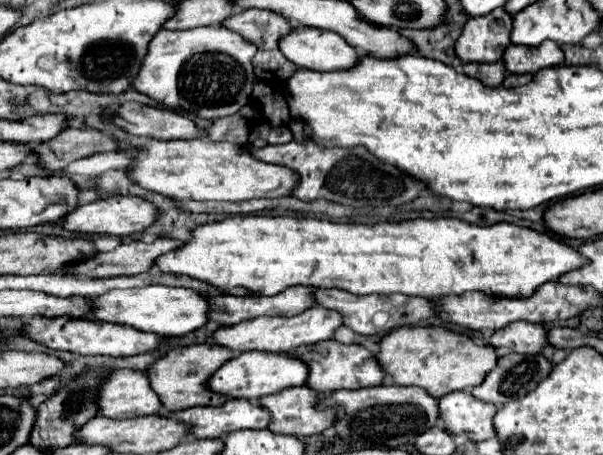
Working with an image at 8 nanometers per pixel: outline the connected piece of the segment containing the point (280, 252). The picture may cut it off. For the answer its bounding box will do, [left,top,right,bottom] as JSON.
[155,216,587,298]

